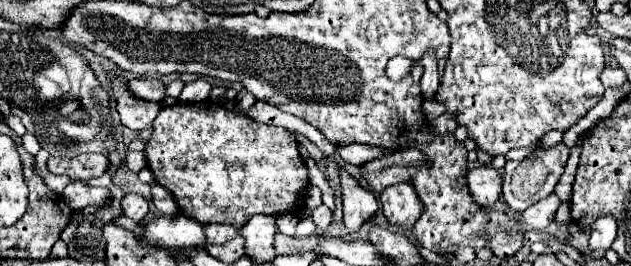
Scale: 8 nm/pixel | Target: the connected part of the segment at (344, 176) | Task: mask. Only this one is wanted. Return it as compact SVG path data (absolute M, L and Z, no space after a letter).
M339 168L339 184L343 192L343 220L349 234L355 234L359 226L377 212L377 200L371 190L363 188L361 182L343 168Z

